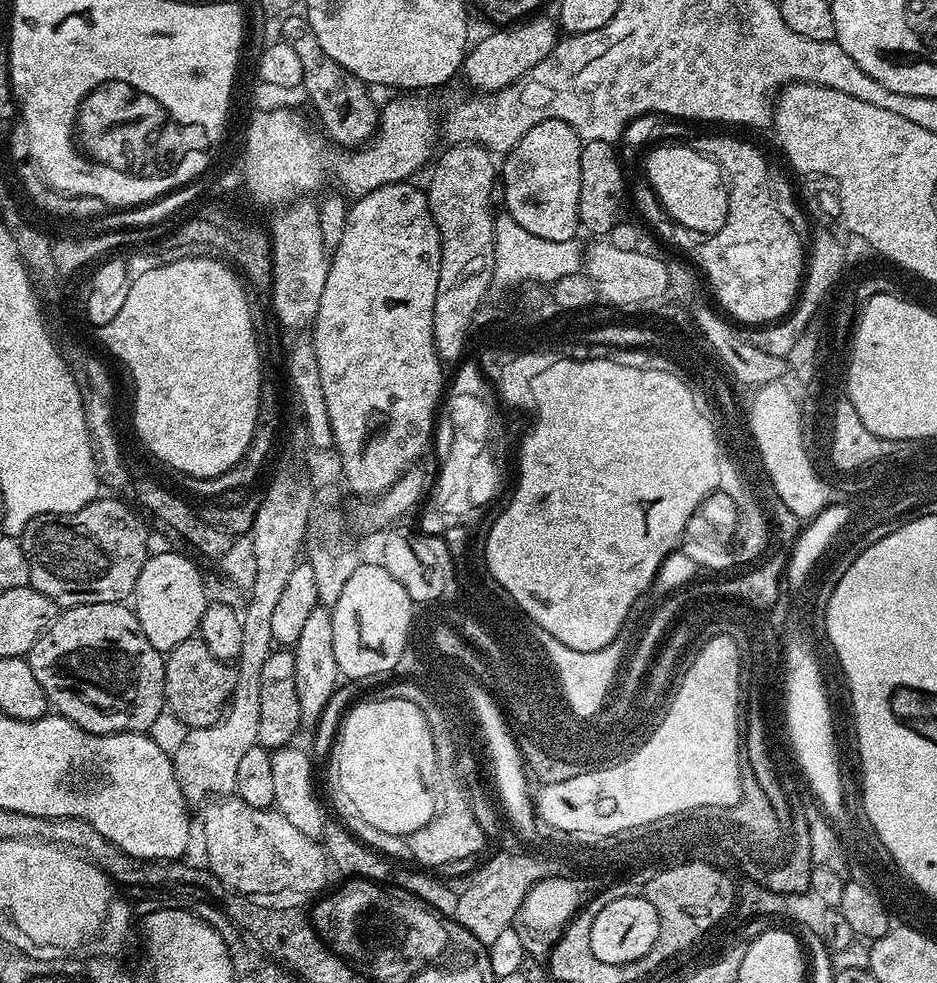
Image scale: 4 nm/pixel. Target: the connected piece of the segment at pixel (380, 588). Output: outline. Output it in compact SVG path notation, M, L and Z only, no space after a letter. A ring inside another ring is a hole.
M361 562L354 574L350 574L341 597L330 611L334 626L334 658L338 658L341 677L364 680L367 676L380 676L399 665L401 644L404 644L404 635L408 629L409 594L402 590L402 582L398 582L394 574L384 568L383 563Z

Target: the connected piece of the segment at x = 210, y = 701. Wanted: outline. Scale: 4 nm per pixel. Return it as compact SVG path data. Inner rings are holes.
M193 638L167 653L164 662L164 698L170 712L189 730L214 726L222 719L236 688L238 672L231 663L218 659L204 640Z

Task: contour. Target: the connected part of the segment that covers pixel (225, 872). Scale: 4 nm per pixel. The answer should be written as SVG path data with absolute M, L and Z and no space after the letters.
M216 798L208 806L204 812L207 867L215 879L217 876L225 884L225 889L272 898L275 892L323 893L323 888L329 887L327 854L323 847L290 826L281 812L255 808L239 798Z

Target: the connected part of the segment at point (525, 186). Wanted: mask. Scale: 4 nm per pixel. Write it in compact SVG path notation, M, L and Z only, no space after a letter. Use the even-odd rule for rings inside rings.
M543 120L538 126L526 130L526 134L522 134L520 141L503 157L503 207L518 226L530 230L530 234L538 234L538 238L550 238L550 242L577 239L581 147L579 134L566 122Z

